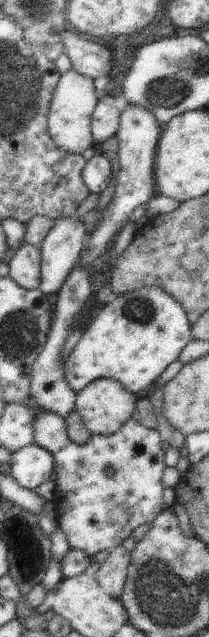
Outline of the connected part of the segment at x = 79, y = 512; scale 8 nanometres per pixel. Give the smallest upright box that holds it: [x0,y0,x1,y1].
[34,411,166,559]

